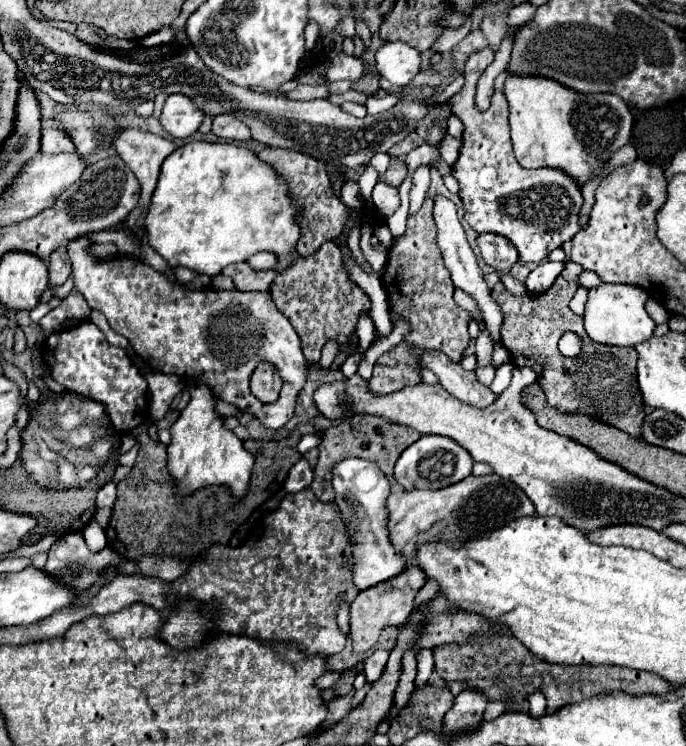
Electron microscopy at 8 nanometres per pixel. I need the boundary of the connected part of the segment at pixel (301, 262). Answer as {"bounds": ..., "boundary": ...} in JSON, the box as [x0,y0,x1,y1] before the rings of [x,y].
{"bounds":[269,241,371,364],"boundary":[[[329,241],[315,252],[315,256],[297,258],[293,266],[287,268],[287,272],[277,274],[269,290],[275,306],[291,320],[293,328],[299,332],[303,354],[311,364],[319,362],[321,348],[329,338],[337,340],[343,350],[349,336],[355,332],[357,316],[371,308],[369,296],[347,278],[345,268],[336,260],[336,249],[338,246]]]}

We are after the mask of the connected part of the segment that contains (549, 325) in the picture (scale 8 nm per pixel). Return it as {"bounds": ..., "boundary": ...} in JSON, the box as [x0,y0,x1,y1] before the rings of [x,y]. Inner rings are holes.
{"bounds":[491,260,645,438],"boundary":[[[569,260],[555,284],[539,296],[533,296],[529,292],[525,292],[523,296],[513,296],[501,282],[495,284],[491,296],[503,312],[501,342],[511,352],[511,358],[517,366],[529,366],[535,370],[537,382],[541,384],[551,406],[559,408],[561,412],[591,414],[639,438],[645,406],[637,388],[637,352],[635,348],[597,344],[585,334],[583,318],[575,316],[569,310],[569,300],[579,288],[581,272],[583,268]],[[565,332],[575,332],[583,338],[583,350],[575,358],[567,358],[557,350],[557,340]]]}

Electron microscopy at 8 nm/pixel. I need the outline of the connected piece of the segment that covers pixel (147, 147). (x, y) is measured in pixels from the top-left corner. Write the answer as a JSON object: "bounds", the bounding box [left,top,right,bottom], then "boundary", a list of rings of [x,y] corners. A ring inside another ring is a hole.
{"bounds":[109,128,177,237],"boundary":[[[125,128],[125,130],[119,130],[111,136],[111,142],[109,142],[109,148],[115,150],[125,162],[127,166],[133,170],[133,174],[139,178],[141,182],[141,200],[139,200],[138,206],[132,210],[129,214],[125,225],[127,222],[128,228],[136,233],[139,237],[144,237],[146,234],[143,234],[143,218],[147,214],[147,206],[151,204],[151,196],[155,192],[155,186],[157,186],[157,181],[159,178],[161,164],[163,160],[177,148],[173,142],[161,138],[161,136],[155,136],[151,132],[143,132],[143,130],[135,130],[135,128]],[[141,226],[141,227],[138,227]]]}

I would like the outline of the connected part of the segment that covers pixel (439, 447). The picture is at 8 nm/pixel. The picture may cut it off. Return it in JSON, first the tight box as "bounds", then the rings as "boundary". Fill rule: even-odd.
{"bounds":[395,436,473,490],"boundary":[[[421,436],[411,448],[405,448],[395,464],[395,480],[405,490],[419,490],[419,488],[431,488],[439,490],[445,486],[451,486],[455,482],[461,482],[471,474],[473,460],[471,454],[467,454],[465,448],[459,448],[455,440],[447,440],[445,436]]]}

